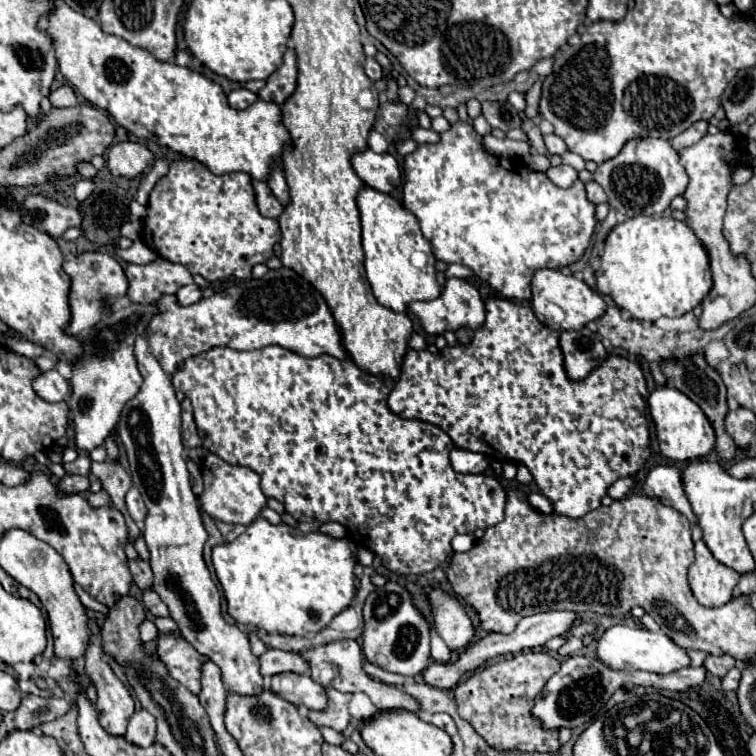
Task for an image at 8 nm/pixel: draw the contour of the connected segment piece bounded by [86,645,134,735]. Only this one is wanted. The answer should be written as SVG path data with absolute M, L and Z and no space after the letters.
M90 645L86 651L86 673L98 689L98 721L110 735L124 735L134 713L134 701L126 685L102 661L102 649Z

